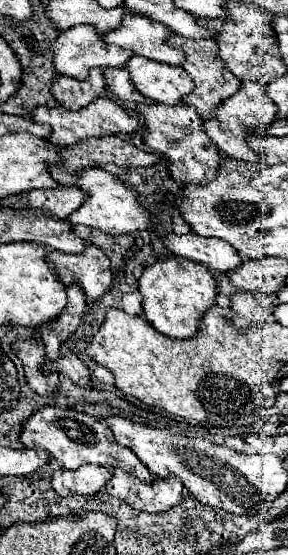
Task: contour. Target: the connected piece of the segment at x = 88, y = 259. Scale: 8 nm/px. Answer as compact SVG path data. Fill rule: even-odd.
M87 244L81 254L65 254L57 250L49 250L47 256L53 262L65 286L73 282L81 284L87 302L97 300L111 288L111 280L113 280L109 270L111 262L99 246Z

